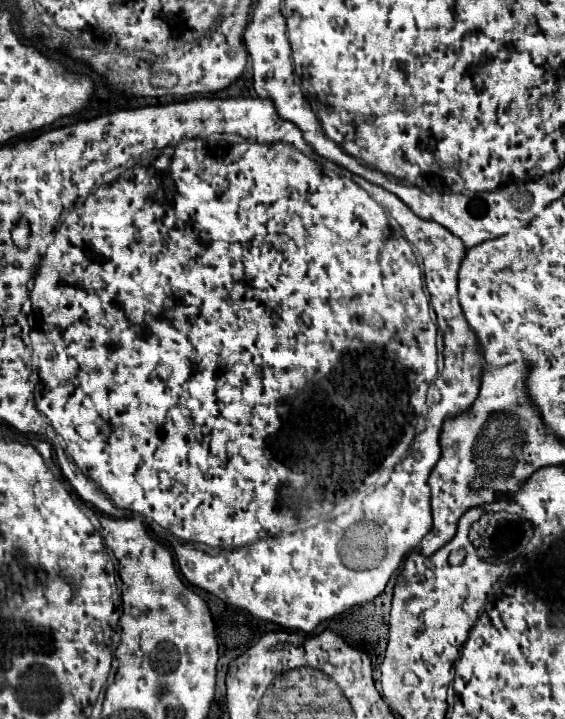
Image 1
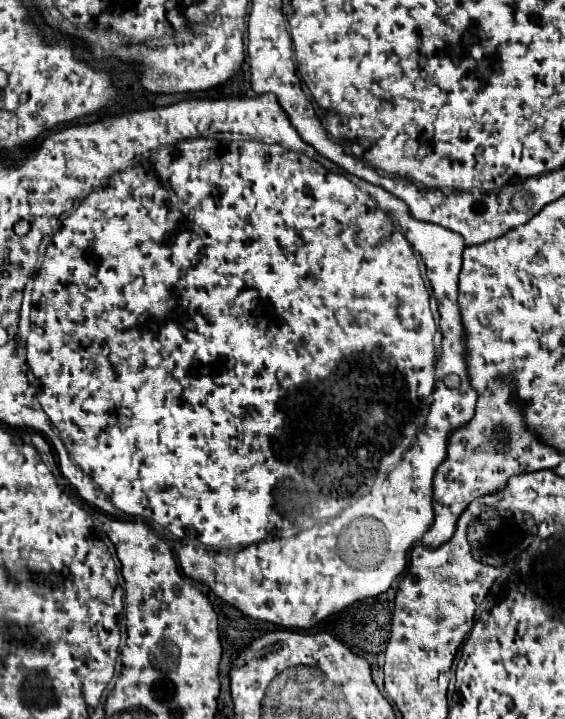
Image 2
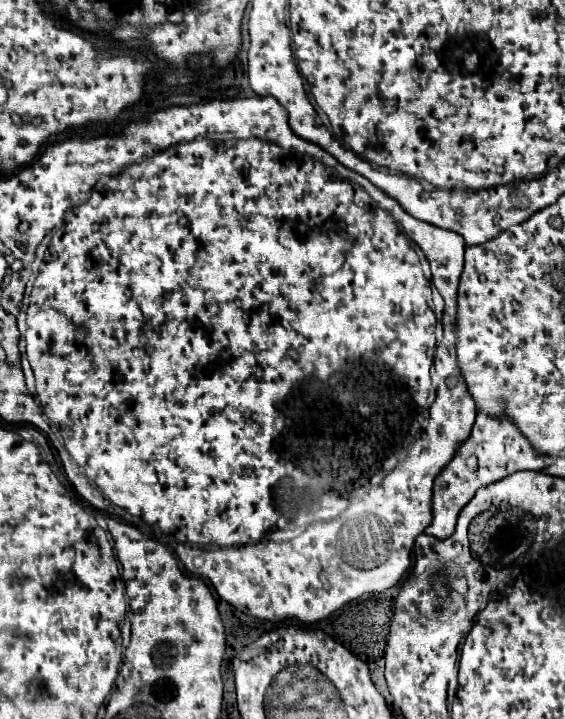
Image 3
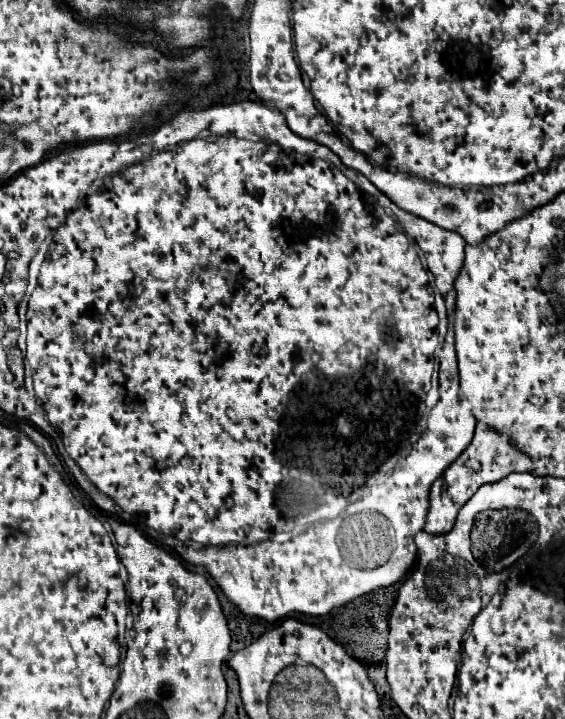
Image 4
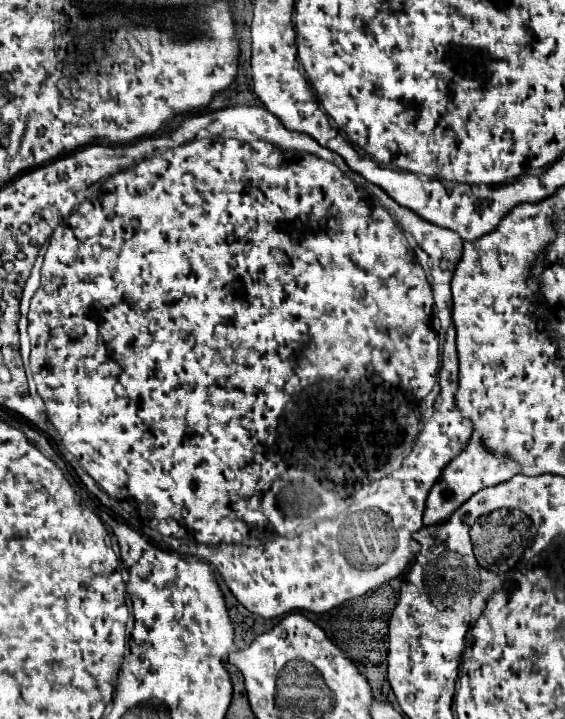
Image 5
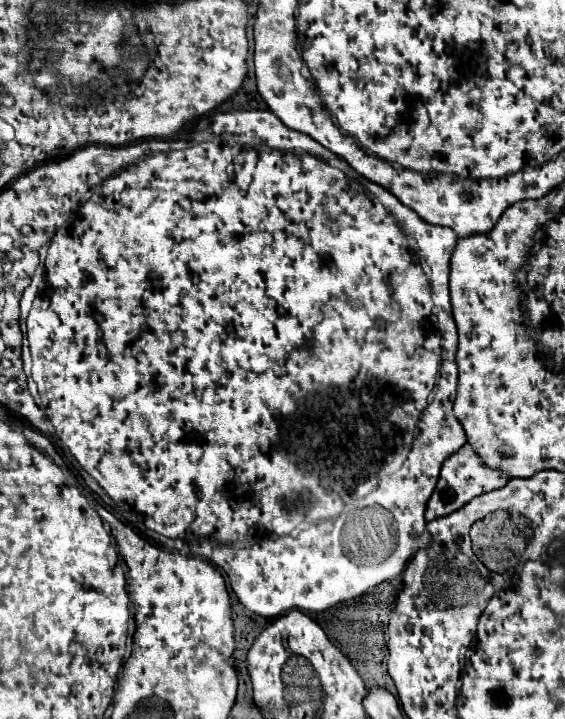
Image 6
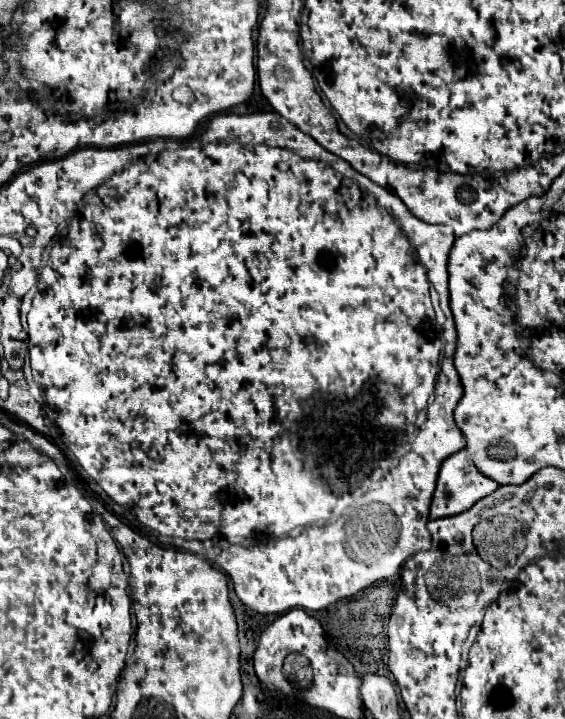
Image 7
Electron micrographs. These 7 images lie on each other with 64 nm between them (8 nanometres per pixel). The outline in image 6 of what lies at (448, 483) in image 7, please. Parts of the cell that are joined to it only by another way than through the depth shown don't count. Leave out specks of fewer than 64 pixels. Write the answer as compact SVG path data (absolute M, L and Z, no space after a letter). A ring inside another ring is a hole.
M464 444L464 448L460 448L456 454L452 454L444 462L442 472L440 472L440 478L438 478L438 484L436 484L436 490L434 490L432 498L428 500L426 520L434 520L434 518L440 518L440 516L448 516L448 514L460 510L462 506L466 506L472 498L506 486L506 482L508 482L508 476L500 476L498 472L492 472L492 470L484 468L482 460L472 452L470 444Z

